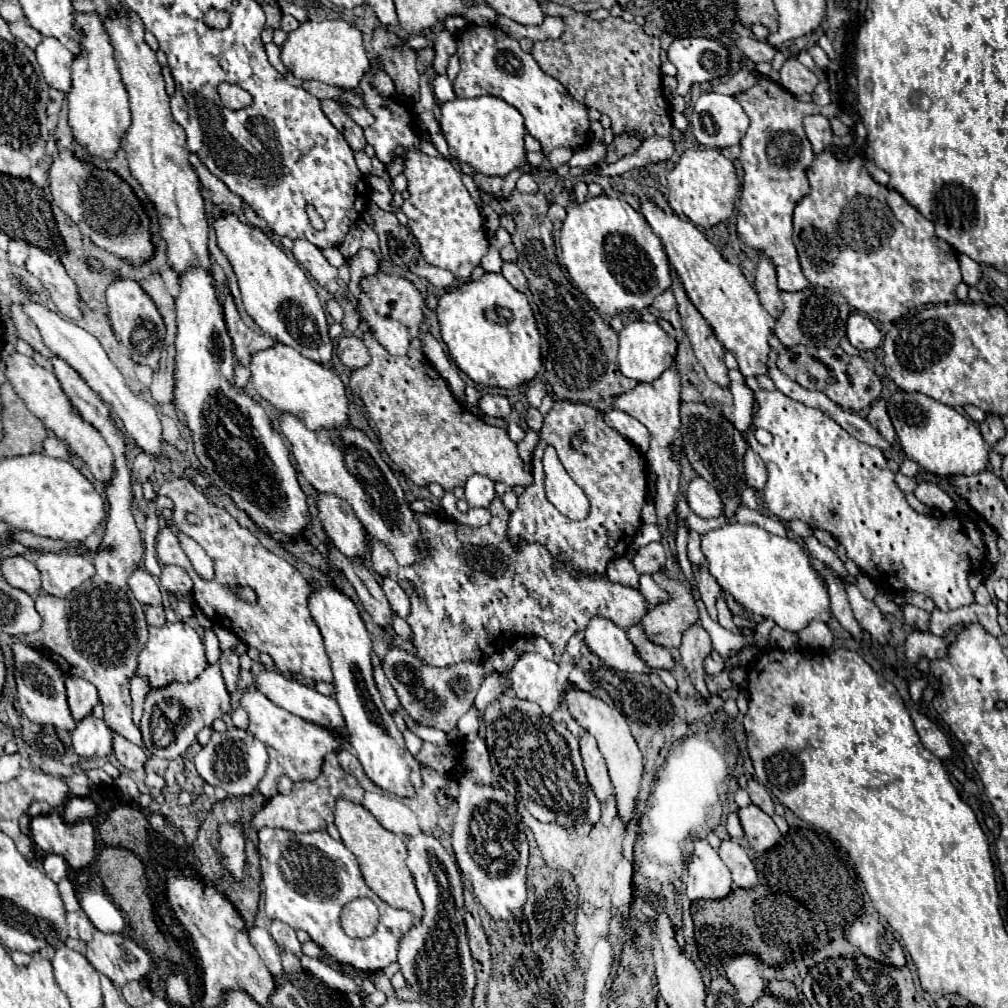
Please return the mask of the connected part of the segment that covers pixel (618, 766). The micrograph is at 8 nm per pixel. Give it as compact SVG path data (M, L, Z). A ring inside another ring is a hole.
M564 686L564 690L566 690L564 692L564 704L566 704L568 712L598 742L598 748L600 748L600 752L602 752L602 756L606 760L608 772L610 772L612 786L616 790L618 818L624 822L624 828L630 830L632 820L634 820L634 812L636 812L636 806L638 806L636 800L638 800L640 780L642 780L642 772L644 772L642 752L640 752L640 748L638 748L632 732L630 732L630 726L628 726L626 718L616 708L606 706L600 698L596 698L592 694L586 694L586 692L580 692L580 690L570 690L566 686Z

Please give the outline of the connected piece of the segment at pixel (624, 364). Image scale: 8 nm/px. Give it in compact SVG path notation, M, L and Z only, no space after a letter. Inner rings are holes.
M634 322L628 324L620 334L620 350L618 350L618 368L624 376L636 382L652 382L656 380L668 366L674 364L676 358L676 340L658 324L658 322Z

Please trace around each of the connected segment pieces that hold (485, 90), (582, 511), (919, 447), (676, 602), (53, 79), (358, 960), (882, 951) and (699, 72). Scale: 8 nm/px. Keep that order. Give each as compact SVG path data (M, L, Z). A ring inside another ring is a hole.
M492 24L466 28L456 38L456 44L460 74L456 76L454 92L458 98L478 98L490 94L514 106L524 116L528 134L542 144L544 156L548 156L558 146L576 150L580 144L590 140L588 108L574 100L556 78L544 74L536 60L522 52L518 40L506 36L498 26Z
M550 446L544 452L544 472L546 472L545 491L548 502L552 502L560 514L572 520L584 520L590 510L588 498L582 492L582 488L560 466L558 456Z
M898 390L888 400L888 414L898 434L904 454L920 464L926 472L938 476L972 476L988 468L988 444L982 438L976 422L958 414L954 408L936 402L920 392Z
M661 572L652 574L652 580L664 588L670 598L664 600L664 604L658 604L642 618L642 628L646 632L646 638L664 644L666 648L678 648L676 636L682 636L682 632L694 624L694 620L700 618L698 606L692 594L692 584L688 580L676 580L668 578Z
M42 38L40 46L34 50L46 84L54 90L64 94L72 88L72 60L74 56L56 40L56 38Z
M262 828L258 838L264 906L270 920L280 920L294 930L300 928L308 932L336 962L362 972L378 972L396 960L398 940L414 924L414 916L406 910L388 906L366 886L352 852L340 840L334 840L326 830L294 834L282 828ZM356 898L368 898L380 910L380 924L368 938L350 938L342 930L340 912L344 904Z
M862 914L856 918L848 932L848 942L856 946L864 956L888 964L894 968L904 968L906 958L900 942L892 934L890 928L886 928L876 916Z
M712 38L674 40L668 50L668 60L678 70L676 92L682 97L687 96L692 84L720 80L730 70L728 48Z

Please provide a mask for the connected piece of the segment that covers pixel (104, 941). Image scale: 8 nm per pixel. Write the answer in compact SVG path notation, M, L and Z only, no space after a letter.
M100 930L94 932L84 956L98 972L118 986L124 986L128 978L140 980L152 968L150 956L132 940L120 934L104 934Z

